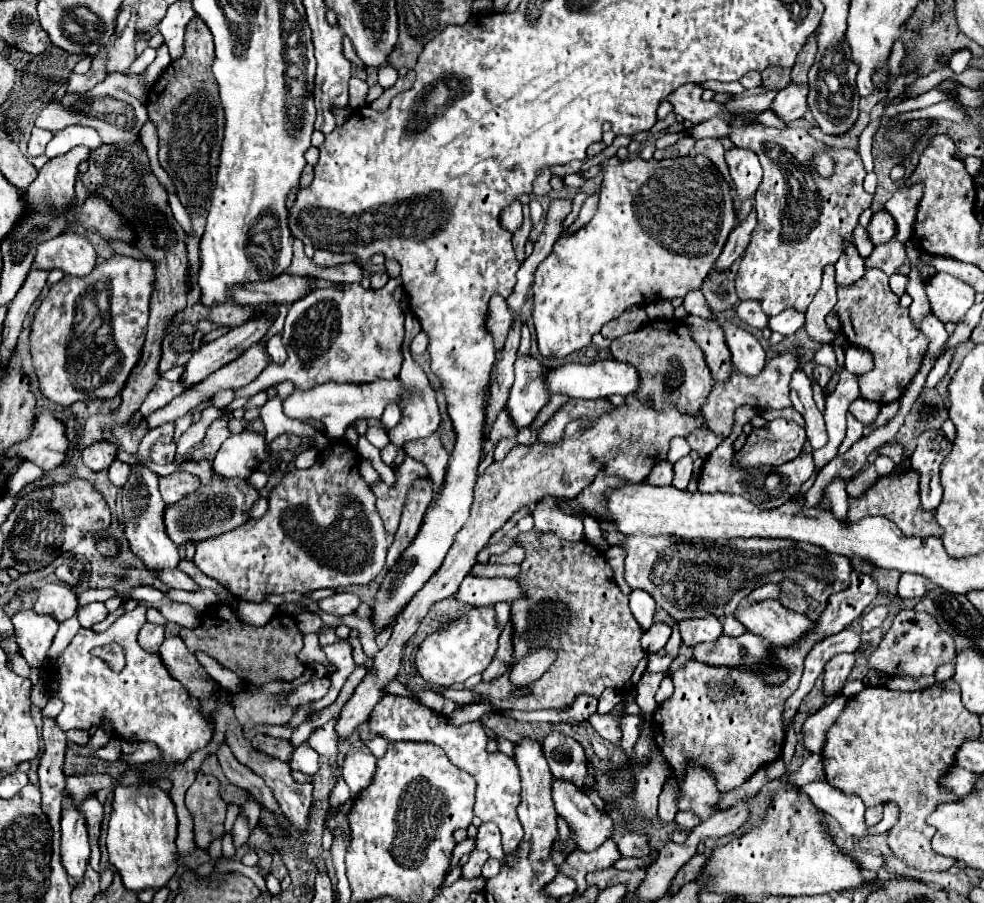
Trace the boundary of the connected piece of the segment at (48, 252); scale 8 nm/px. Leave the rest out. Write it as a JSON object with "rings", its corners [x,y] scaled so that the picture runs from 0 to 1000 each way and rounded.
{"rings":[[[63,258],[39,271],[33,298],[53,300],[61,298],[69,305],[89,305],[98,293],[98,280],[93,269],[83,258]]]}

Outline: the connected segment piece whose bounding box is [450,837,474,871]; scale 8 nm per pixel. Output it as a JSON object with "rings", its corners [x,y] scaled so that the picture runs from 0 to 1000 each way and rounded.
{"rings":[[[478,927],[478,929],[474,929],[474,931],[470,931],[470,934],[465,934],[463,938],[461,938],[461,945],[459,945],[459,958],[457,958],[457,965],[459,962],[463,962],[465,960],[465,951],[472,947],[472,945],[478,945],[482,940],[482,927]]]}

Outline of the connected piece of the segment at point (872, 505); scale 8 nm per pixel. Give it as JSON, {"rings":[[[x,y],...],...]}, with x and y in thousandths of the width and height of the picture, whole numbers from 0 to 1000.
{"rings":[[[929,519],[917,524],[917,526],[900,526],[886,537],[880,548],[874,553],[864,553],[864,564],[862,564],[862,575],[874,577],[880,570],[898,570],[904,577],[915,584],[921,594],[945,595],[945,592],[955,592],[955,584],[949,577],[947,566],[937,566],[935,561],[935,550],[933,550],[933,526]]]}

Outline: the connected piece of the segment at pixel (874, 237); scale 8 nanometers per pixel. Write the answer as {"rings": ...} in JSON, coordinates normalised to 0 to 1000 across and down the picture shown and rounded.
{"rings":[[[892,234],[886,238],[884,247],[882,247],[882,262],[888,271],[896,271],[902,265],[907,265],[911,258],[911,249],[907,238],[902,238],[902,234]]]}

